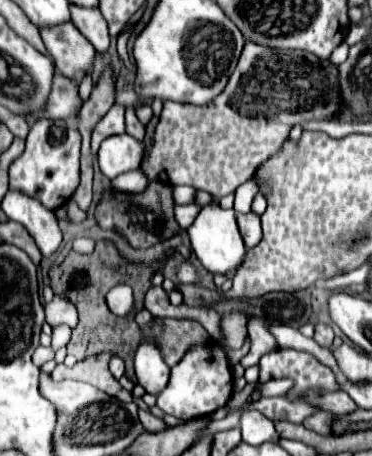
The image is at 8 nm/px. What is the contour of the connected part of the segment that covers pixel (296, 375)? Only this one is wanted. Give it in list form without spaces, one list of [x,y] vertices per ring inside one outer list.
[[[277,348],[259,360],[259,382],[273,378],[291,378],[305,394],[307,390],[341,390],[331,368],[323,366],[315,356],[293,348]]]

